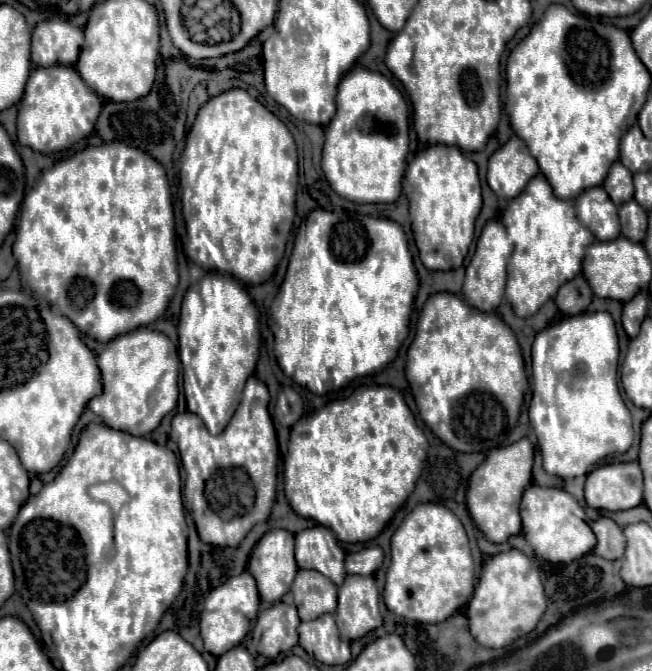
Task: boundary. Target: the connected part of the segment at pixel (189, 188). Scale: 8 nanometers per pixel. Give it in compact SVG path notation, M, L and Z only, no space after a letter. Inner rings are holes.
M228 89L200 107L180 157L186 255L205 270L258 285L272 277L294 223L298 151L288 127L244 89Z

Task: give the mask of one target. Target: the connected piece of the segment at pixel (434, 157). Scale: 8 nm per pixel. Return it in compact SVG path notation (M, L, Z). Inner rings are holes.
M432 145L416 155L406 169L406 181L412 187L410 215L420 261L432 271L448 271L462 267L474 239L474 223L482 209L482 191L478 167L466 159L458 147Z

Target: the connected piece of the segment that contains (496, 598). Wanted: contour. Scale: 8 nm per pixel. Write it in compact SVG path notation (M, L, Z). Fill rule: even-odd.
M518 549L492 555L484 561L480 581L468 603L466 615L472 637L484 647L504 647L514 639L530 633L546 611L546 595L540 573L534 563Z

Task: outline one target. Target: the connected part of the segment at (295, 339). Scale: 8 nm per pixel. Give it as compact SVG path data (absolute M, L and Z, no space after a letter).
M316 209L312 211L306 218L305 238L301 242L294 244L292 254L289 260L286 277L284 283L280 287L280 293L276 295L272 307L270 307L270 315L276 321L278 329L276 329L276 345L274 345L274 355L282 367L282 371L294 379L298 385L308 389L316 395L326 395L332 389L342 389L356 379L356 377L366 377L366 375L374 375L378 371L382 371L398 353L398 347L404 343L406 335L408 335L408 321L410 321L410 313L412 313L412 303L418 291L418 277L414 271L414 263L412 263L412 255L408 249L408 241L406 235L402 231L402 227L396 221L390 219L380 219L380 217L366 217L366 215L354 215L347 211L326 211L326 209Z

